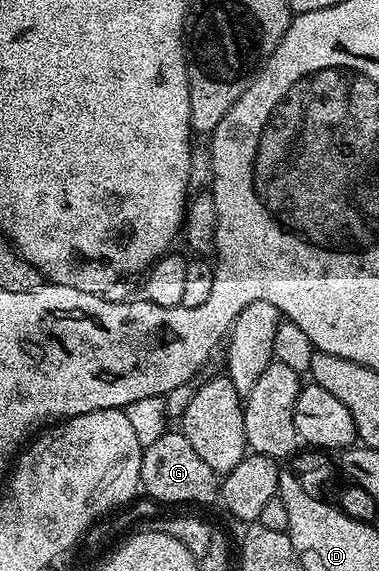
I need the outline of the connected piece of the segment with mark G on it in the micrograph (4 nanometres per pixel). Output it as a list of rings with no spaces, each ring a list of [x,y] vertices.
[[[165,430],[153,444],[144,448],[140,485],[143,494],[157,504],[163,503],[212,503],[217,502],[221,480],[218,472],[210,469],[197,451],[186,441],[183,431]]]

